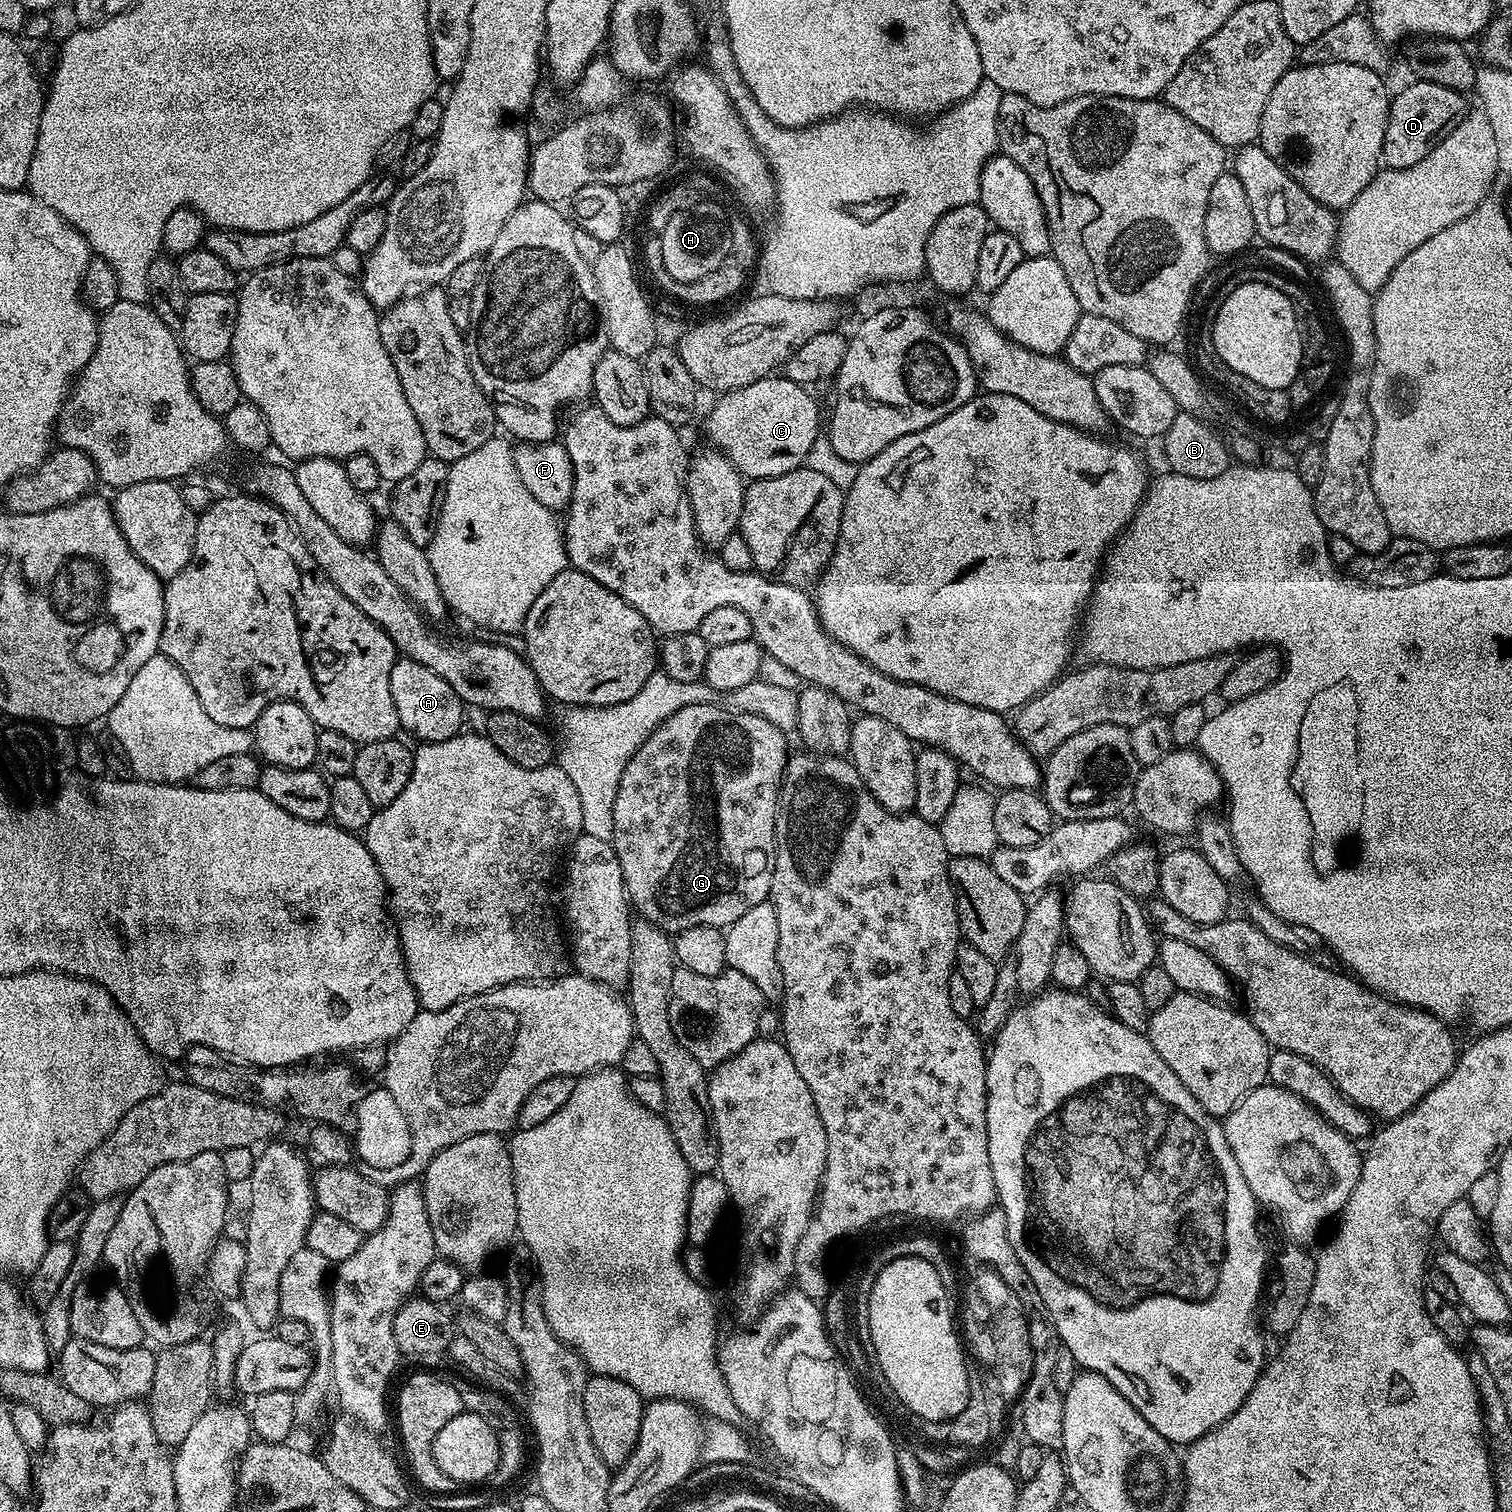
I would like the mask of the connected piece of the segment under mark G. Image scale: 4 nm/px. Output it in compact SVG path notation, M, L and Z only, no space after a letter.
M691 704L670 714L626 762L618 798L614 798L611 843L624 871L631 907L669 934L690 930L690 926L727 929L746 910L765 903L772 890L776 809L790 755L789 737L758 714L719 708L718 704Z

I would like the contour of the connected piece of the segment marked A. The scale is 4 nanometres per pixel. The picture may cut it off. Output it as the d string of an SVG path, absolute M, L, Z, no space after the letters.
M397 659L394 670L390 670L390 695L394 698L394 710L398 710L401 729L417 736L417 741L425 744L446 742L446 738L461 735L465 727L464 701L458 694L454 694L454 686L450 686L446 678L438 678L434 670L426 670L422 662Z

